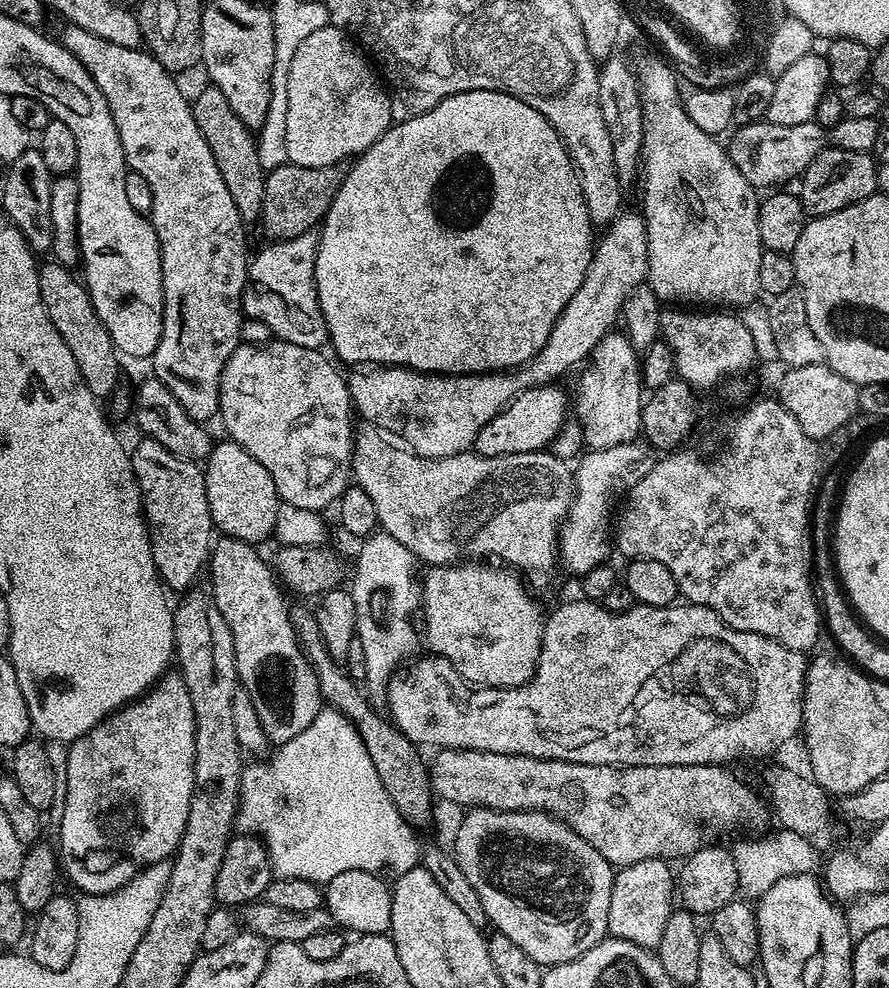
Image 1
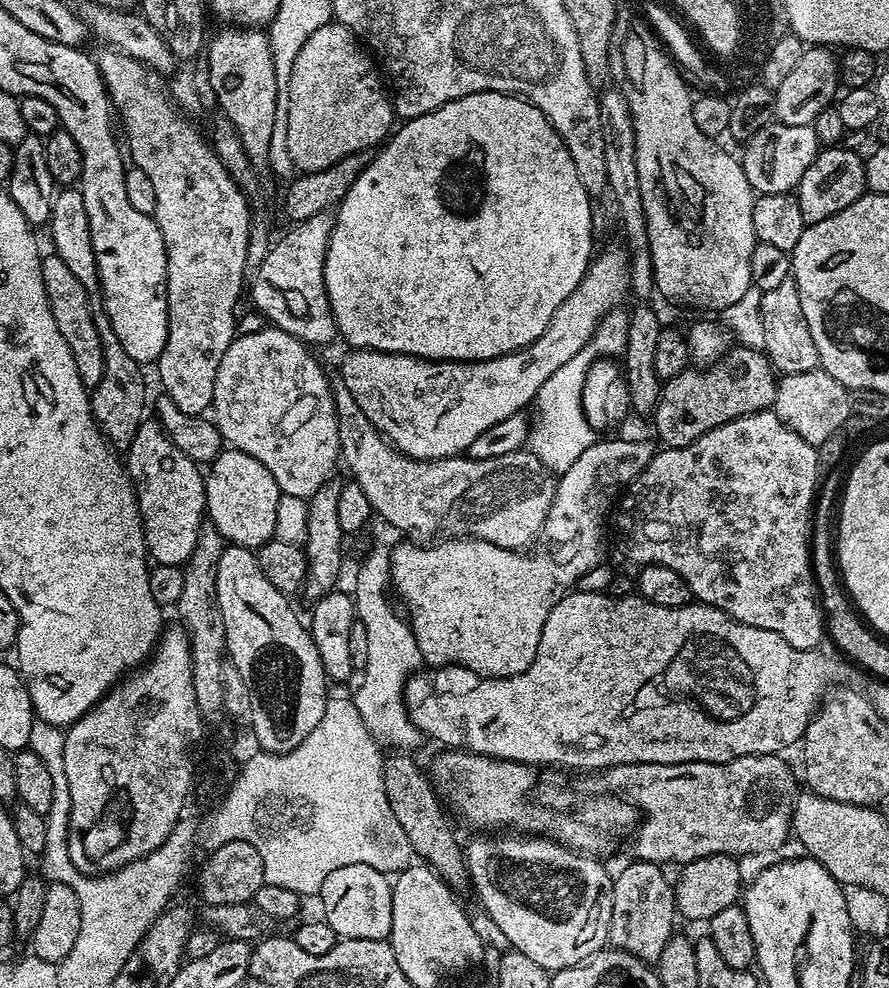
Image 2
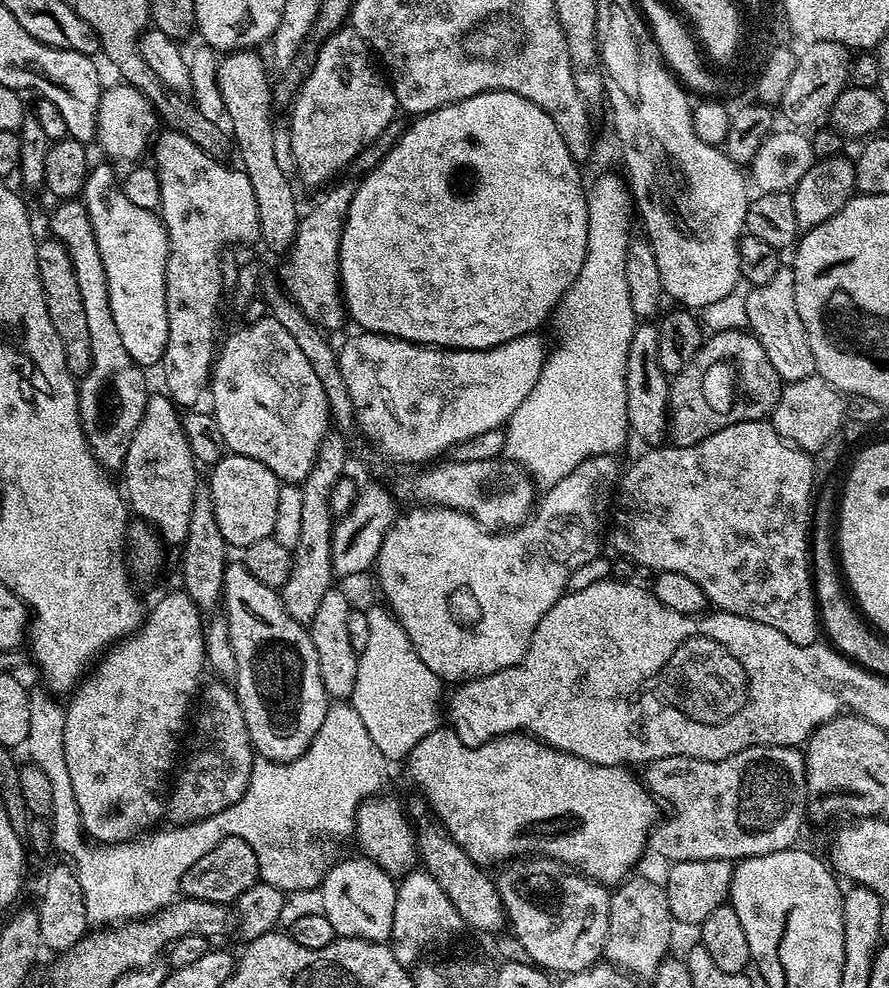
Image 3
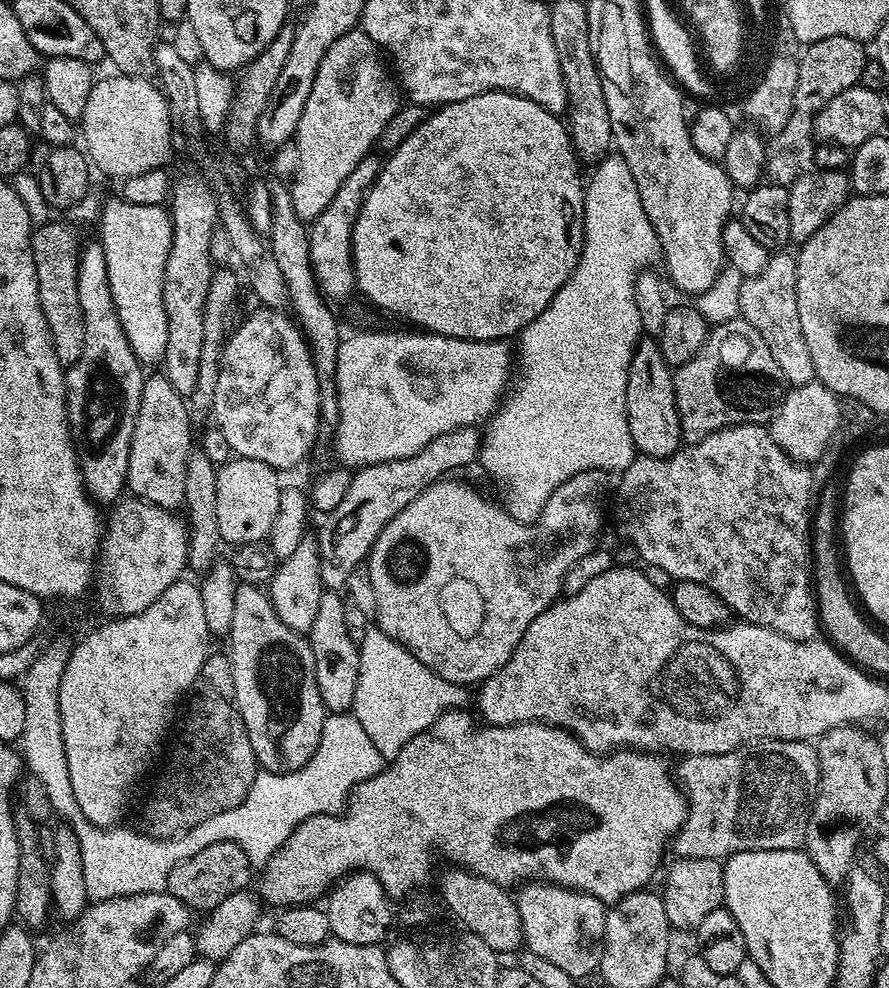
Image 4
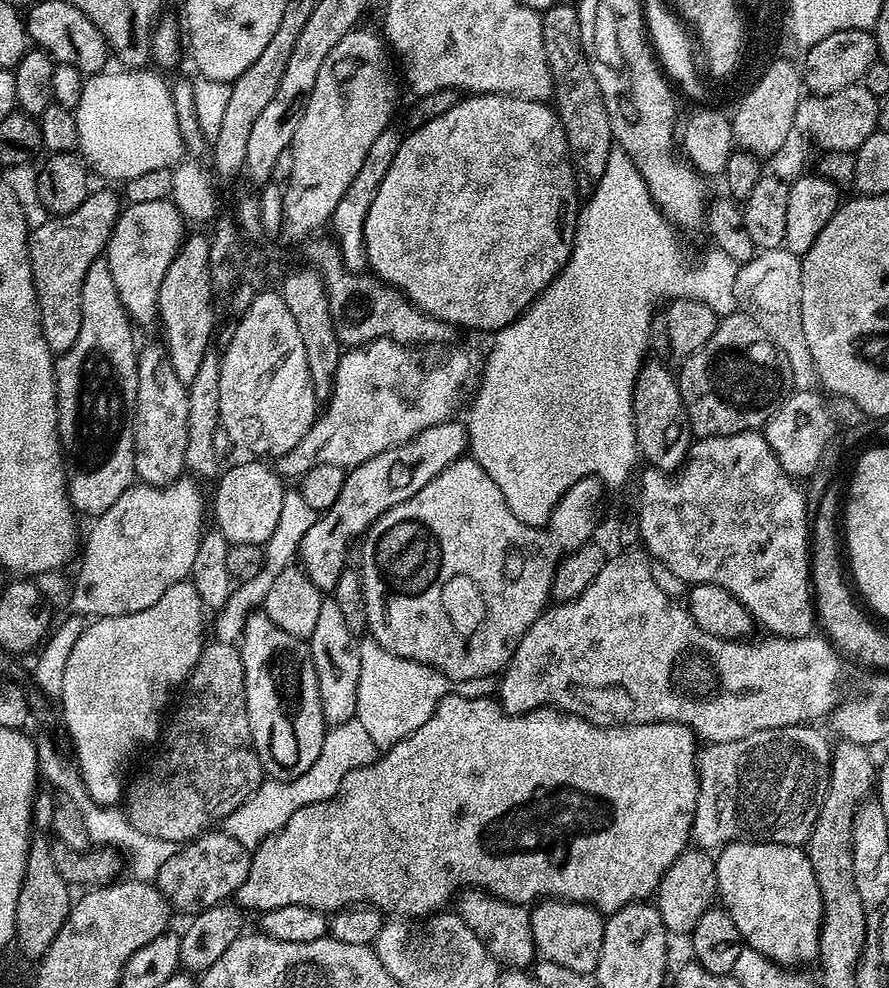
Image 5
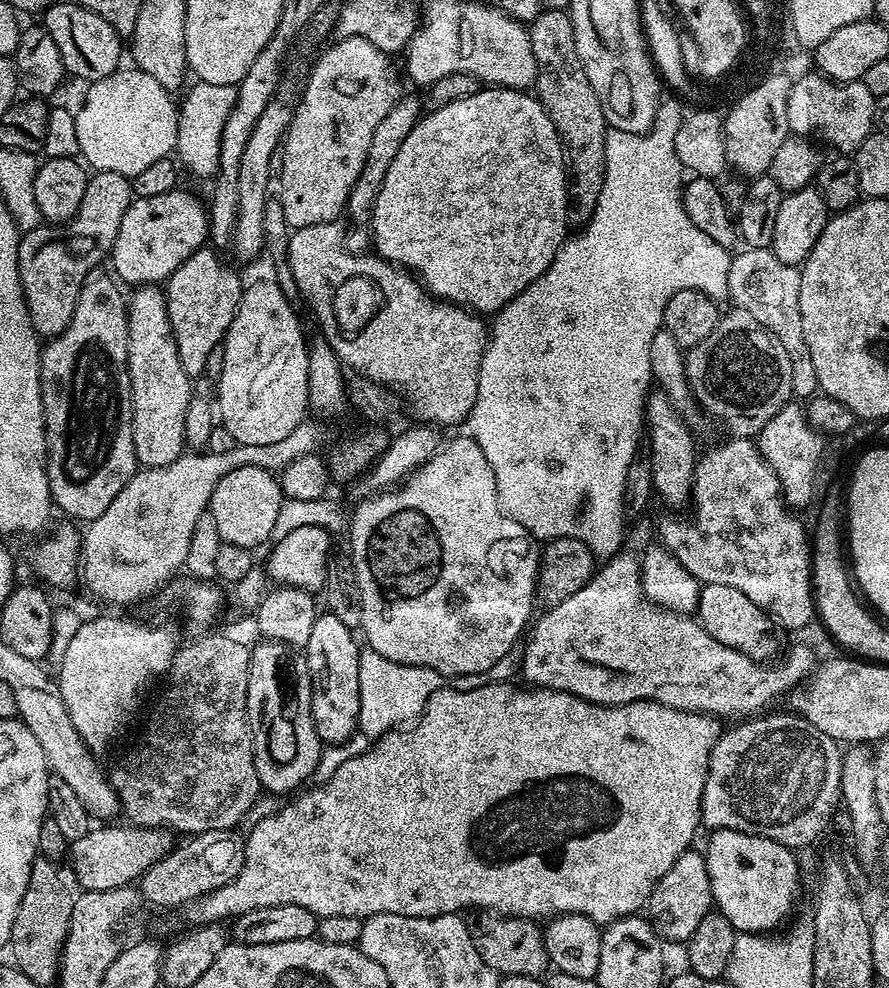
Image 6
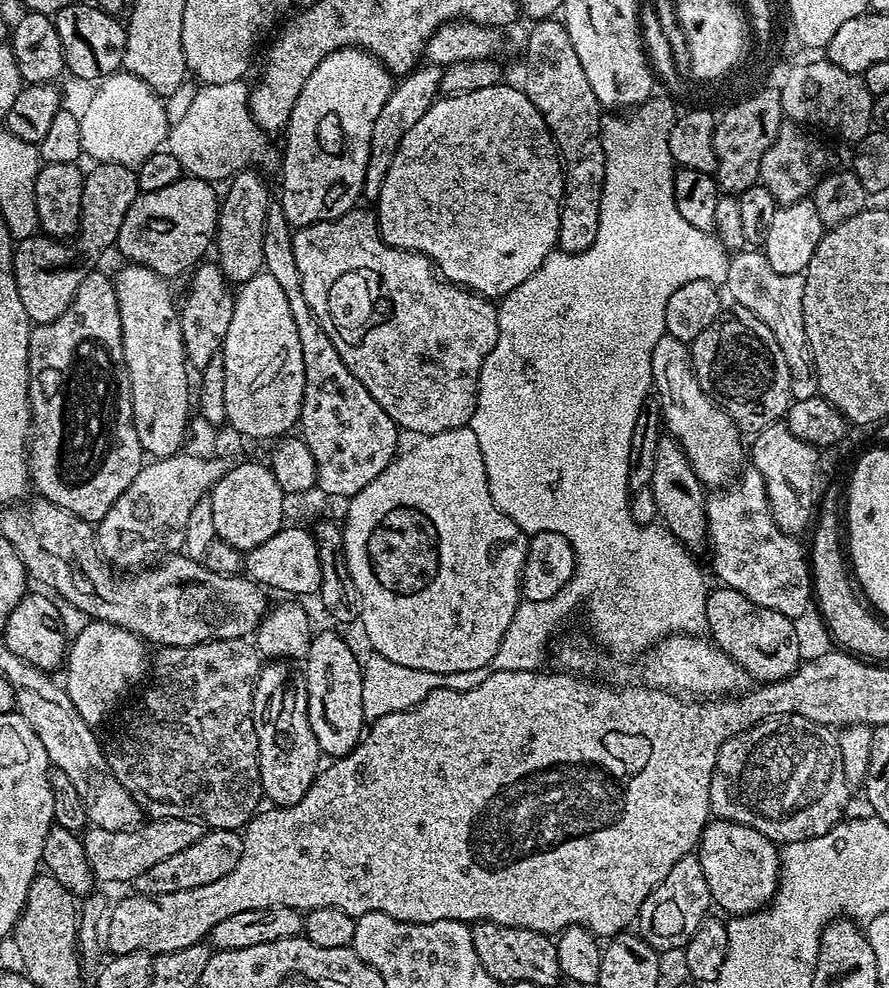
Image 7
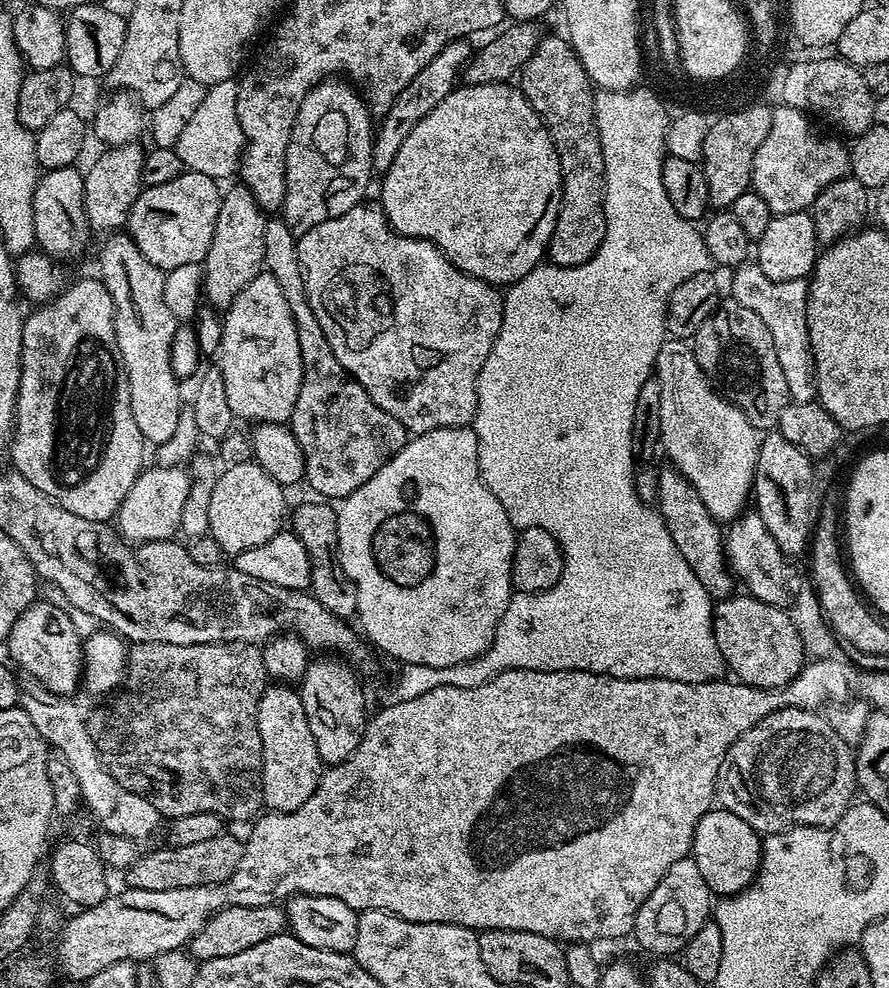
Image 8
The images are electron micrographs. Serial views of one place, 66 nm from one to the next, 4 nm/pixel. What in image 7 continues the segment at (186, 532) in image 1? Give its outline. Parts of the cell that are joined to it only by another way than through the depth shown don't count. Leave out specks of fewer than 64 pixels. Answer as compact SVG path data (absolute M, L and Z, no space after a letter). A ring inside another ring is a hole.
M131 262L123 265L120 273L115 273L114 283L118 294L118 314L122 318L122 350L124 365L130 382L130 398L134 414L134 430L138 430L138 442L142 442L149 457L174 456L185 447L184 431L188 428L188 372L180 309L177 301L172 301L172 292L168 289L169 281L141 264Z

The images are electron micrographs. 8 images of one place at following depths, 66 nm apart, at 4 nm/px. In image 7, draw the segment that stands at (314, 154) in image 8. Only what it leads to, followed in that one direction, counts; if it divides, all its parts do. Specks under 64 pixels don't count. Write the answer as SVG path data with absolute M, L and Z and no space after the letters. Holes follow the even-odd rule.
M339 48L337 52L332 52L326 58L322 58L322 62L318 62L314 74L310 74L310 78L306 78L306 82L302 86L302 94L298 94L298 98L294 102L294 110L288 119L288 127L286 129L288 141L284 144L284 169L280 172L280 197L278 197L278 203L285 212L286 220L292 223L293 229L308 228L311 224L317 224L318 222L337 220L342 214L346 214L357 207L364 190L366 166L372 153L370 150L372 123L374 118L378 118L378 113L382 111L382 106L386 106L386 98L390 98L393 87L394 77L386 65L379 58L373 56L371 52L364 51L363 48Z

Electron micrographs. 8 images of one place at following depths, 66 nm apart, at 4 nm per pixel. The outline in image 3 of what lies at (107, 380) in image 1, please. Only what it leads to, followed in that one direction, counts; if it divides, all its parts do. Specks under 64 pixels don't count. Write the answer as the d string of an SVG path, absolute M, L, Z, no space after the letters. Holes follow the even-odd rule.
M41 239L36 245L38 274L42 278L42 290L46 294L50 322L54 322L54 330L58 330L58 338L62 338L62 346L66 350L66 366L73 376L79 378L88 373L92 361L90 326L86 323L86 306L82 306L82 294L78 294L78 281L74 278L74 266L70 262L70 254L66 254L59 240L47 239Z

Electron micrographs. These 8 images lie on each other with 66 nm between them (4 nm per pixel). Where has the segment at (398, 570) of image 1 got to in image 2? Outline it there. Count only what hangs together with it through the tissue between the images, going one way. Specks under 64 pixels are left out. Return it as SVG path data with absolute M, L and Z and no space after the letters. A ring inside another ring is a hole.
M386 547L376 548L360 564L356 572L356 619L366 626L366 666L362 670L364 676L360 685L354 691L354 699L358 706L358 714L362 714L362 722L366 722L366 730L376 739L376 743L388 750L412 750L422 741L422 733L414 726L414 722L408 717L408 706L406 703L406 685L408 677L421 671L424 659L418 650L418 642L412 633L412 625L403 615L396 616L394 609L388 605L387 592L390 592L390 552Z

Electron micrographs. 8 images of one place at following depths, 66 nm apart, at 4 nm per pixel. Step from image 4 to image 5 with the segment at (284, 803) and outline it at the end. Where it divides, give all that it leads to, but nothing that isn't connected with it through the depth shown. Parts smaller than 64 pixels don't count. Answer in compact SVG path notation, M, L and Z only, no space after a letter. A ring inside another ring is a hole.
M354 719L329 727L324 733L322 754L314 758L314 766L310 766L306 774L293 780L265 779L258 786L258 790L250 794L250 798L246 798L246 802L242 802L238 810L234 810L234 814L222 821L222 831L230 838L242 842L244 848L255 850L267 836L282 830L282 826L290 822L290 814L294 814L294 810L302 810L302 806L330 799L336 795L342 778L346 778L350 770L360 768L363 764L372 764L377 755L378 749L360 720Z

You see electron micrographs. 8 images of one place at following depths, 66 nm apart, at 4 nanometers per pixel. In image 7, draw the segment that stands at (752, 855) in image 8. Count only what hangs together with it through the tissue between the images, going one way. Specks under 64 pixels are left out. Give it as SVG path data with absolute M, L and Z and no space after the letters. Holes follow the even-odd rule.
M709 819L702 830L698 845L702 862L702 874L706 874L706 886L710 886L713 905L721 913L742 916L759 912L771 901L780 882L780 853L777 845L766 834L758 834L750 826L742 826L733 820Z

